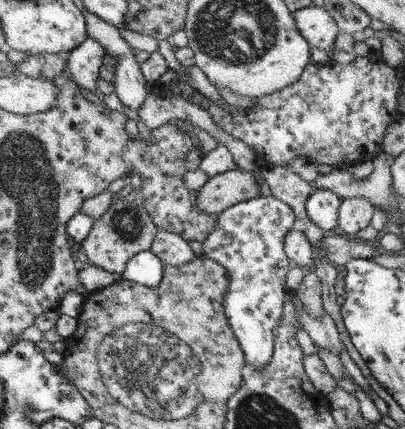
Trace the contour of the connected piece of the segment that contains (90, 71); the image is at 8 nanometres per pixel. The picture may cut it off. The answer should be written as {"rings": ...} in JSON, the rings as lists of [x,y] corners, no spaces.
{"rings":[[[87,37],[77,48],[68,52],[65,71],[71,74],[73,82],[87,90],[95,93],[97,82],[97,70],[101,68],[101,58],[105,55],[105,50],[91,38]]]}

